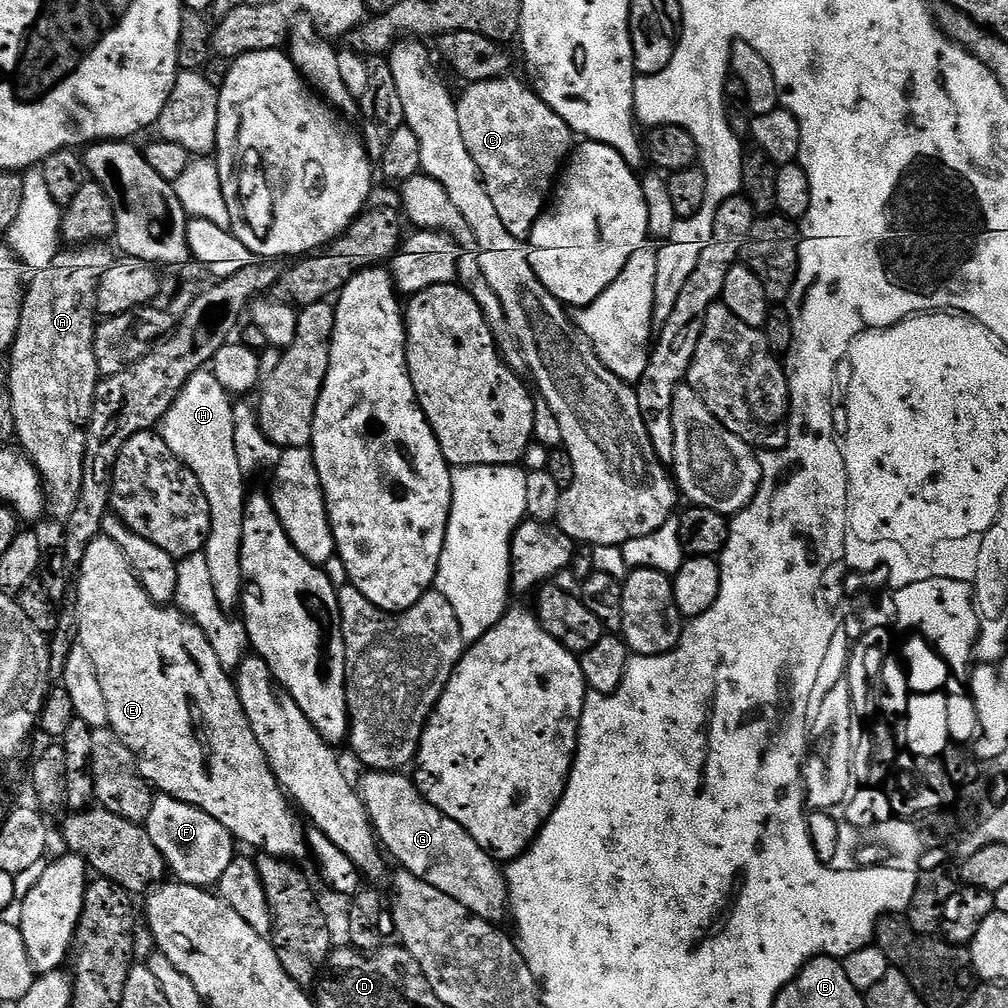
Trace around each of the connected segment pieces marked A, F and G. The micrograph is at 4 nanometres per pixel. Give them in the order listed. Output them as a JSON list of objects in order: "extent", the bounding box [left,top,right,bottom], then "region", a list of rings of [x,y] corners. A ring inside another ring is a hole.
[{"extent":[8,246,110,522],"region":[[[72,246],[67,250],[57,251],[56,256],[50,262],[48,268],[35,273],[31,277],[26,288],[24,297],[24,319],[20,335],[17,336],[14,345],[16,357],[12,360],[12,368],[8,372],[8,389],[12,392],[12,413],[16,418],[15,439],[20,439],[19,447],[27,454],[28,458],[40,469],[41,477],[46,478],[46,496],[50,501],[50,512],[57,516],[61,522],[67,522],[76,513],[76,507],[80,502],[82,486],[86,475],[88,463],[88,437],[92,426],[92,415],[94,414],[94,402],[96,401],[96,388],[100,385],[102,373],[96,357],[96,329],[98,327],[98,313],[96,310],[96,299],[98,298],[98,286],[102,282],[102,274],[106,274],[110,263],[110,255],[104,246]]]},{"extent":[146,794,234,888],"region":[[[160,794],[153,799],[146,827],[150,838],[154,838],[154,846],[158,846],[162,858],[168,863],[169,873],[179,883],[199,888],[219,885],[226,866],[230,866],[234,859],[234,841],[226,826],[173,796]]]},{"extent":[358,770,509,922],"region":[[[368,770],[363,774],[364,781],[358,784],[358,791],[364,797],[368,817],[372,819],[383,851],[389,857],[392,855],[401,869],[448,894],[478,918],[500,922],[503,916],[509,915],[508,883],[491,852],[482,850],[454,818],[426,802],[409,777],[407,780],[399,771]]]}]

